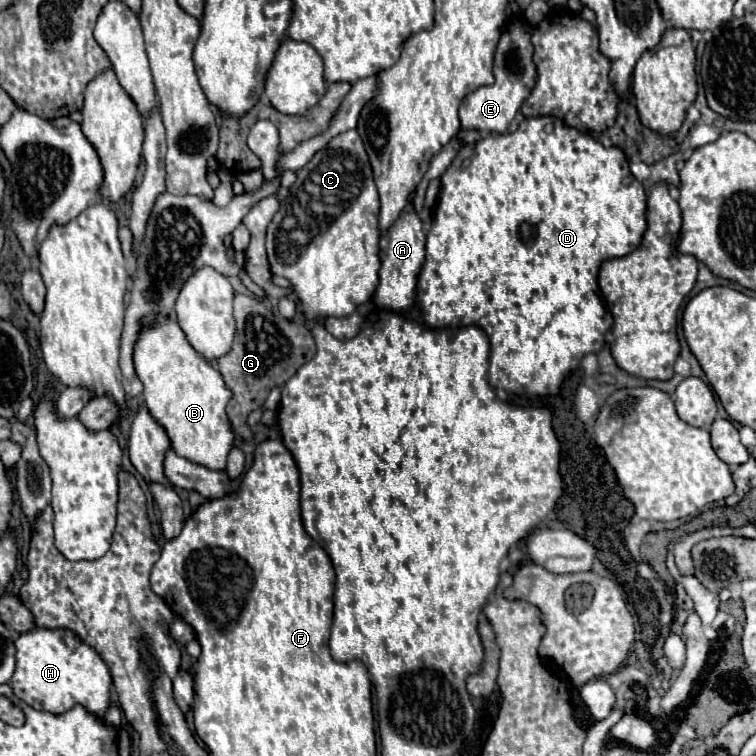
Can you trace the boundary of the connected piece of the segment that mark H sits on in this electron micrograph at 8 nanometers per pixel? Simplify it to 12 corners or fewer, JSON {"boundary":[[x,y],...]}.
{"boundary":[[65,628],[15,640],[11,688],[35,710],[103,718],[111,672]]}

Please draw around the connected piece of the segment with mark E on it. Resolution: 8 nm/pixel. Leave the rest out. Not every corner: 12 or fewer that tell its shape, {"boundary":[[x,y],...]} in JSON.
{"boundary":[[523,18],[495,50],[495,82],[467,94],[461,128],[505,132],[537,68]]}

